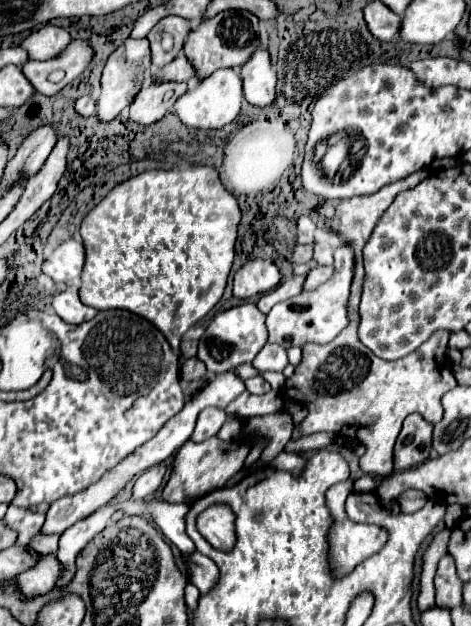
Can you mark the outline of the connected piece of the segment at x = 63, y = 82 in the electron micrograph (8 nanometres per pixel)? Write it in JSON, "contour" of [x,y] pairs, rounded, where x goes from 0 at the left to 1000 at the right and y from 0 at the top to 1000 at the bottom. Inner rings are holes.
{"contour":[[[159,61],[130,86],[121,86],[121,93],[96,99],[53,99],[49,118],[79,147],[113,153],[151,134],[189,105],[197,86],[202,80],[189,64]]]}

